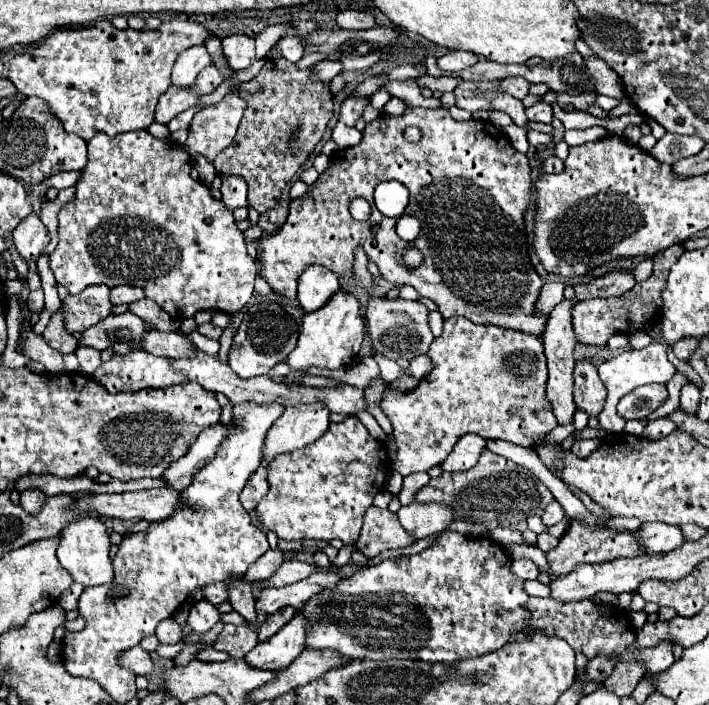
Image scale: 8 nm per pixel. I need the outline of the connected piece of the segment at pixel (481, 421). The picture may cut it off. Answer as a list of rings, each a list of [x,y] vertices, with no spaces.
[[[450,317],[444,319],[444,333],[442,337],[434,339],[428,357],[432,359],[434,369],[424,379],[420,379],[416,389],[396,391],[392,385],[386,385],[382,393],[380,409],[394,427],[394,441],[398,447],[398,455],[392,467],[402,477],[440,465],[448,457],[456,441],[466,433],[532,447],[538,439],[546,437],[558,425],[544,395],[548,369],[542,335],[530,335],[496,325],[476,325],[466,317]]]

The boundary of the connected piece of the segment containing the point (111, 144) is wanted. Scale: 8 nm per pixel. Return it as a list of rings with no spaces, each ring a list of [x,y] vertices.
[[[146,129],[142,131],[126,131],[116,137],[96,133],[88,141],[88,163],[80,173],[80,179],[76,181],[76,195],[72,201],[68,201],[60,213],[58,213],[58,247],[50,254],[50,269],[52,270],[56,283],[62,285],[72,293],[84,291],[88,285],[106,285],[106,287],[118,287],[118,285],[134,285],[144,289],[146,297],[152,299],[162,311],[166,311],[174,319],[190,319],[198,311],[204,309],[218,309],[224,313],[236,313],[240,311],[254,293],[254,275],[256,275],[256,263],[246,251],[246,243],[242,237],[242,231],[236,227],[236,221],[232,217],[232,211],[218,199],[212,197],[210,189],[190,177],[192,169],[192,157],[172,139],[156,139]]]

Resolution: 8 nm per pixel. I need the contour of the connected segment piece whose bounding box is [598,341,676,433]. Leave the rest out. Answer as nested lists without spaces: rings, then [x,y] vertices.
[[[652,341],[652,345],[648,345],[646,349],[640,349],[640,351],[624,351],[618,357],[602,363],[598,367],[598,373],[600,373],[602,383],[606,385],[606,391],[608,391],[608,397],[606,397],[606,403],[604,403],[602,413],[598,415],[598,421],[600,421],[600,425],[604,429],[608,429],[612,433],[622,433],[626,421],[616,415],[618,401],[624,395],[628,395],[630,391],[634,391],[636,387],[640,387],[640,385],[648,385],[648,383],[668,383],[672,379],[672,375],[676,373],[676,369],[668,361],[668,357],[666,357],[666,345],[664,343],[658,343],[658,341]]]

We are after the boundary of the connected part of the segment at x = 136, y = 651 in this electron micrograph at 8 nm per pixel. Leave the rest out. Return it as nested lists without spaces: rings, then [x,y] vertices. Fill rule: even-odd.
[[[132,647],[132,651],[124,651],[120,657],[120,665],[128,667],[136,675],[150,675],[150,673],[160,673],[160,667],[156,667],[150,659],[150,655],[142,647]]]

